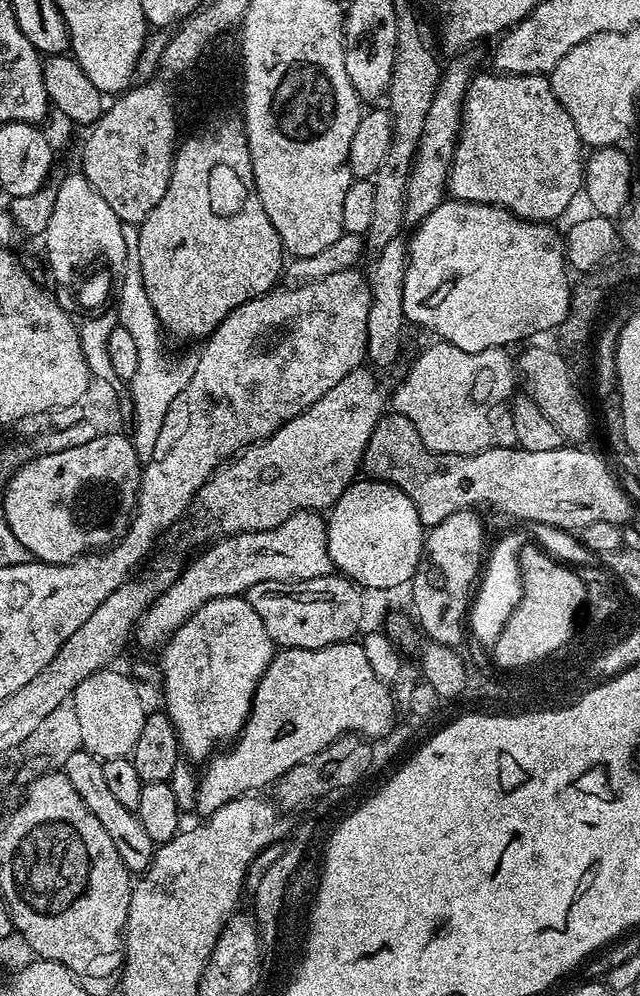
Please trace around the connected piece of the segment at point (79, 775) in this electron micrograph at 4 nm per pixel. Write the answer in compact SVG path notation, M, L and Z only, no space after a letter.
M79 750L70 754L70 758L67 758L62 765L62 771L66 778L70 778L70 786L74 786L74 790L78 792L78 798L82 798L82 802L86 804L86 810L90 810L90 814L94 814L94 818L102 822L106 834L110 834L110 842L114 842L114 850L118 850L129 873L142 874L145 872L154 855L152 839L150 834L146 834L146 829L137 818L135 811L122 806L122 802L114 798L106 777L102 775L101 761L91 756L89 752Z

